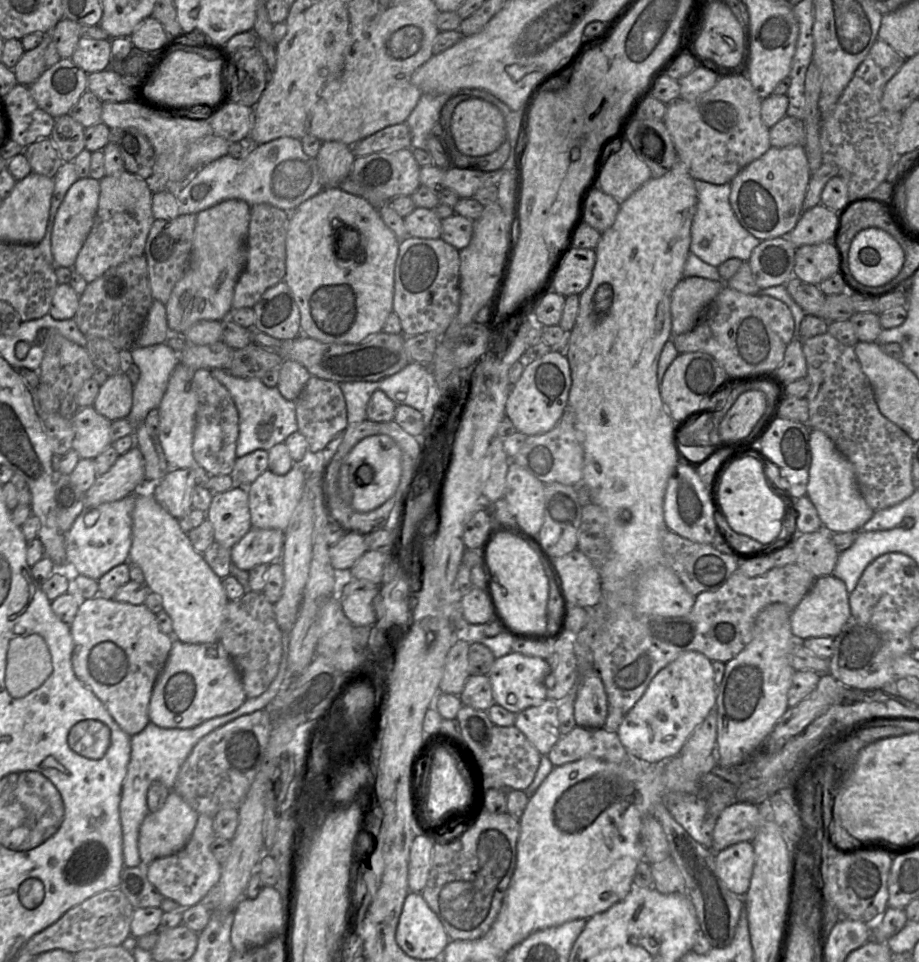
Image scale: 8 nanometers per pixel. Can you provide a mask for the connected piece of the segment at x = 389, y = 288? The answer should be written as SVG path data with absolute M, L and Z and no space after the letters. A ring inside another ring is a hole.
M340 187L324 188L290 212L284 282L299 307L302 334L326 343L355 344L370 334L381 332L387 317L394 311L395 265L399 246L400 240L383 222L378 209L363 197L343 191ZM344 227L354 232L359 229L366 236L366 248L361 249L359 241L354 250L340 249L339 234Z

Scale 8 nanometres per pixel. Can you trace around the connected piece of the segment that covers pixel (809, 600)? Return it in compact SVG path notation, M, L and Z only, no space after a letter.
M834 575L816 578L810 591L793 609L790 623L793 634L801 639L837 636L851 614L846 585Z

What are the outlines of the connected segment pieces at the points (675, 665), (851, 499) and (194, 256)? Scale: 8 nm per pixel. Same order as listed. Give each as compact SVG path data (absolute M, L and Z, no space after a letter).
M686 651L654 676L643 696L625 714L617 735L629 755L648 762L668 759L680 752L695 728L716 707L716 700L712 661L700 652Z
M810 429L809 445L811 465L806 496L815 506L823 527L830 533L862 530L874 511L861 495L852 464L840 453L830 437L821 430Z
M230 199L196 215L189 266L165 307L171 334L182 335L200 321L222 321L230 317L234 288L246 265L250 207L242 200Z

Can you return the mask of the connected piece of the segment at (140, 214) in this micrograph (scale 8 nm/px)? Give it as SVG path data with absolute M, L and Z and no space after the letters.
M127 171L104 176L93 226L79 251L73 269L87 283L115 267L144 253L145 243L155 220L152 213L152 192L147 181Z

